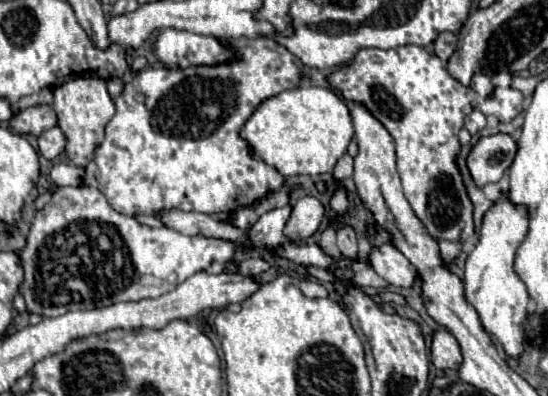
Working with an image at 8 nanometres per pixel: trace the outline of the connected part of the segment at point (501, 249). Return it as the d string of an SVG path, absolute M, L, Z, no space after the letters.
M507 196L497 200L483 216L479 242L465 262L465 296L477 310L483 328L501 344L507 356L519 358L523 352L523 322L527 316L527 286L515 274L513 260L529 230L527 206L513 204Z

